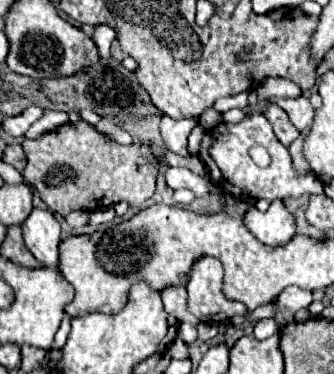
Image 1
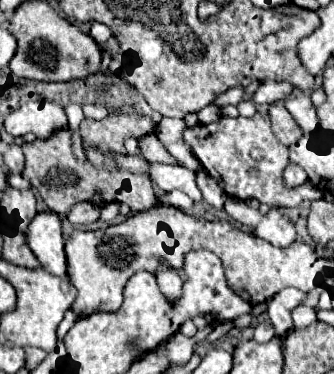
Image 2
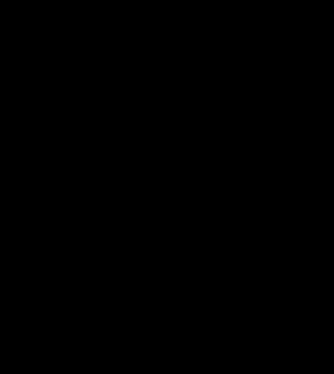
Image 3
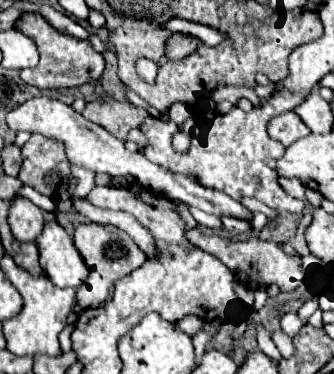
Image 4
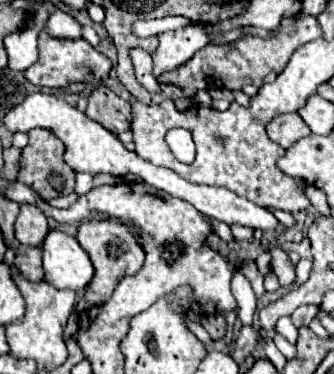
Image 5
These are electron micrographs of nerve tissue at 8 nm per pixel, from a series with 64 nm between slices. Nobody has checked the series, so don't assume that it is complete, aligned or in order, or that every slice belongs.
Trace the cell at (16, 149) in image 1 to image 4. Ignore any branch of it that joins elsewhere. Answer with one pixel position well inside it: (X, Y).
(12, 162)

